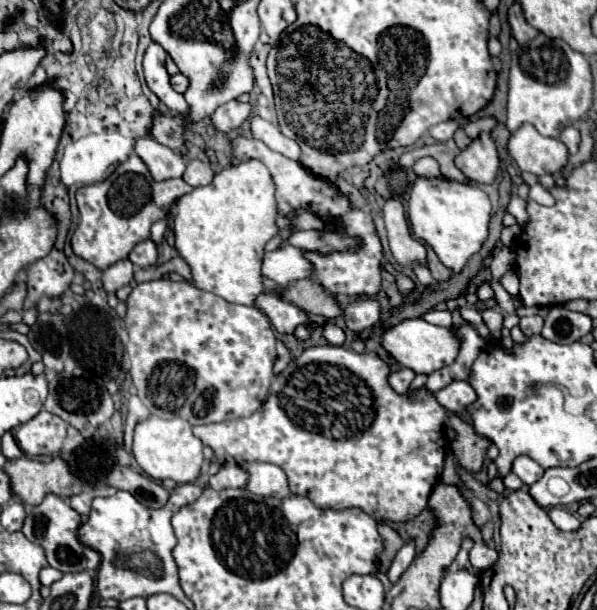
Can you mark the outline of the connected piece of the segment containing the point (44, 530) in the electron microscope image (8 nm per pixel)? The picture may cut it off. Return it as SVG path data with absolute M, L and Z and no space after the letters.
M46 496L40 506L28 510L22 532L28 540L40 544L46 550L46 560L52 568L60 572L80 572L80 570L96 572L100 564L100 556L96 550L80 544L76 536L78 526L80 526L80 514L72 510L66 500L60 500L58 496Z

